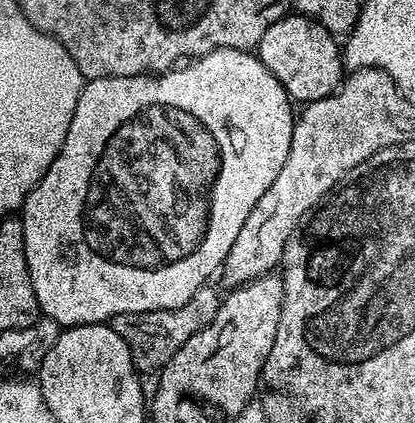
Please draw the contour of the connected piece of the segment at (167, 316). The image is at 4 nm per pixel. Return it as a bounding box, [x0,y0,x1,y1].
[112,287,222,374]

